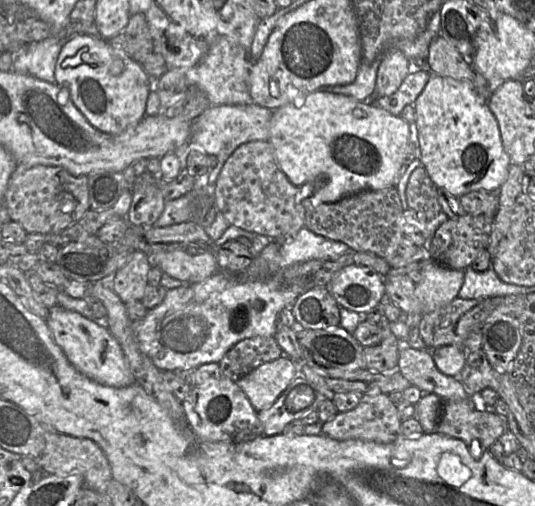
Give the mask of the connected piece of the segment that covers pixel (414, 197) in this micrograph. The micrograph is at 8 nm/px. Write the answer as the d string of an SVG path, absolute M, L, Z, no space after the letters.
M422 165L410 175L406 187L406 198L408 207L427 220L434 218L442 211L438 202L437 187Z

